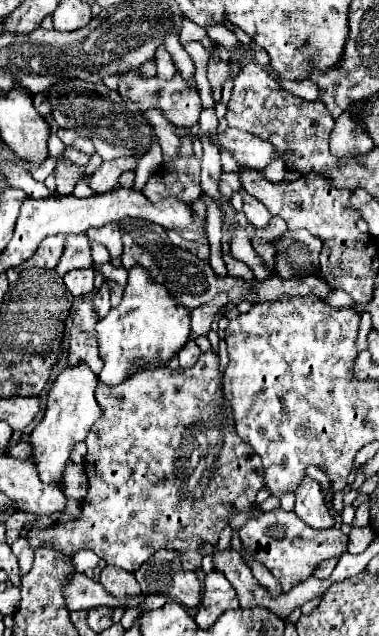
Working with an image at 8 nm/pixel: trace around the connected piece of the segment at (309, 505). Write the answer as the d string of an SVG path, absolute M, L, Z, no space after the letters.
M308 476L296 488L294 512L300 516L300 520L304 520L308 526L314 526L318 530L334 526L334 518L328 514L328 508L324 504L322 486Z

